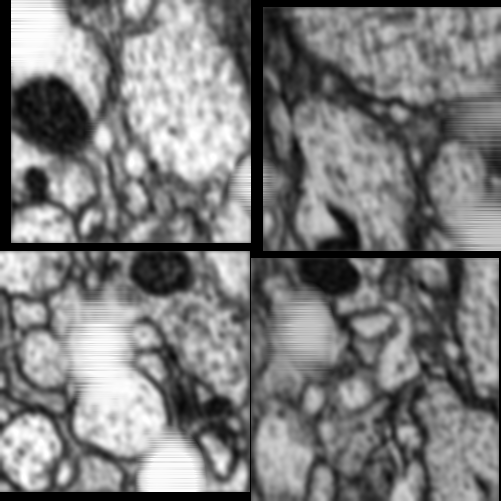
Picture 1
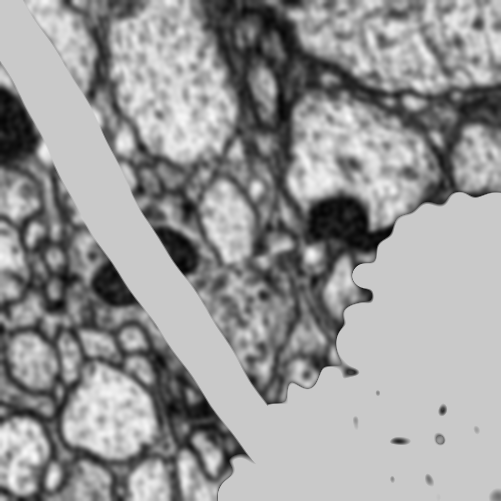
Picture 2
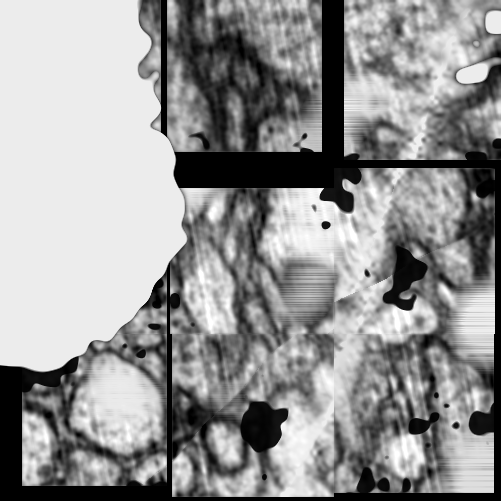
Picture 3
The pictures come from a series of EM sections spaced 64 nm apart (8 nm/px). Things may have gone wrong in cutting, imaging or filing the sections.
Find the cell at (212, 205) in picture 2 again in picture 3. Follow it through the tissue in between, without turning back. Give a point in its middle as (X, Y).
(209, 289)

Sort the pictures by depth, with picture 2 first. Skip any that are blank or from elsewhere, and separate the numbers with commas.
2, 1, 3

